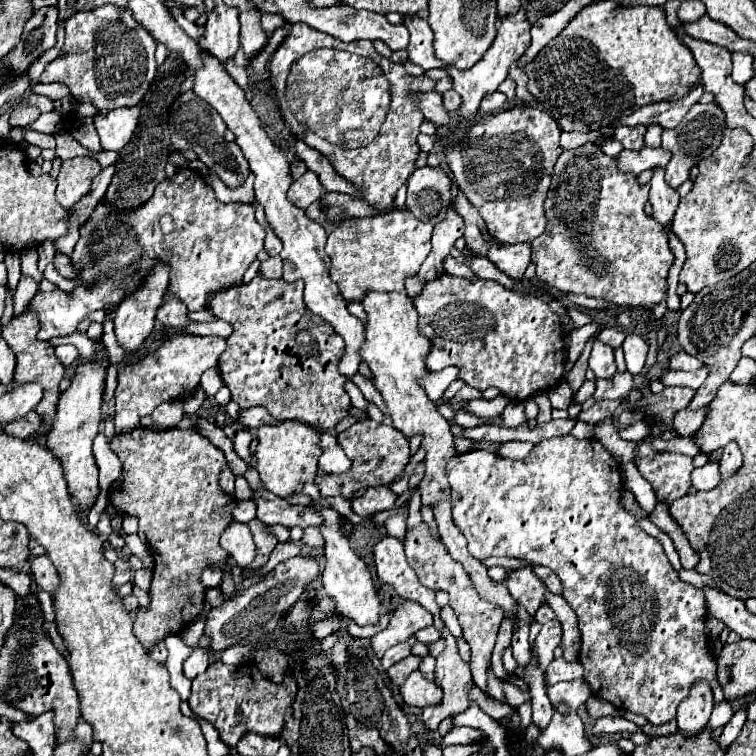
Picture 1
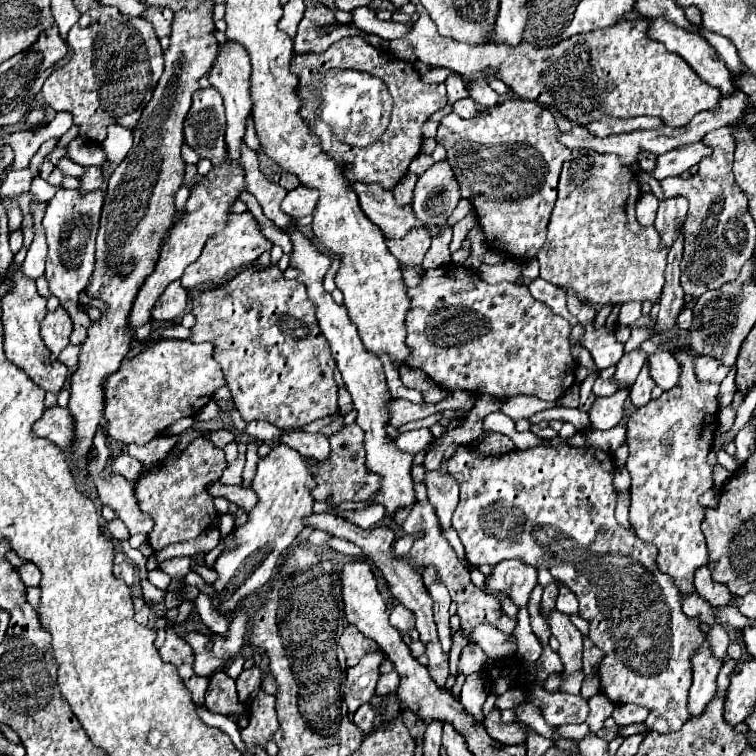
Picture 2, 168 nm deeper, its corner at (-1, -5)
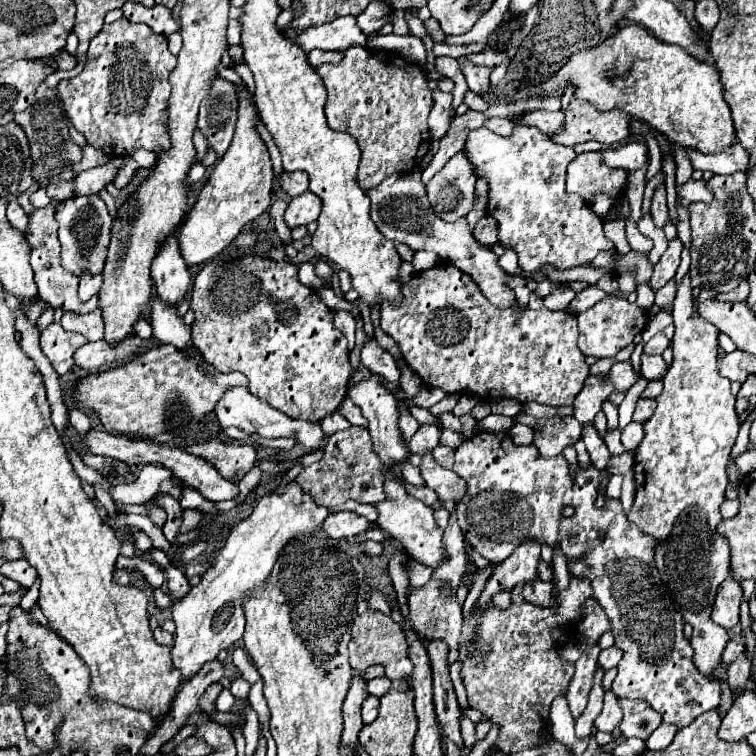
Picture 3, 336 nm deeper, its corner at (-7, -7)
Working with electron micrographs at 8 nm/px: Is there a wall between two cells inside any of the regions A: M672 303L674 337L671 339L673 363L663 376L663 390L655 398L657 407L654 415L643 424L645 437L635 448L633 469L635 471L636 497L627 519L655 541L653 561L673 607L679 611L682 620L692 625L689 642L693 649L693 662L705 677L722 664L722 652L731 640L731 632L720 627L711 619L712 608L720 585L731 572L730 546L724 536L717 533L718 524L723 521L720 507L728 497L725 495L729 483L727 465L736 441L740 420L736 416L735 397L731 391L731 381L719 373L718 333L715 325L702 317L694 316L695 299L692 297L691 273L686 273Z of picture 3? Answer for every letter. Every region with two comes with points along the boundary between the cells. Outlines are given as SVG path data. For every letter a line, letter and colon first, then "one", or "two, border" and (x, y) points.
A: one

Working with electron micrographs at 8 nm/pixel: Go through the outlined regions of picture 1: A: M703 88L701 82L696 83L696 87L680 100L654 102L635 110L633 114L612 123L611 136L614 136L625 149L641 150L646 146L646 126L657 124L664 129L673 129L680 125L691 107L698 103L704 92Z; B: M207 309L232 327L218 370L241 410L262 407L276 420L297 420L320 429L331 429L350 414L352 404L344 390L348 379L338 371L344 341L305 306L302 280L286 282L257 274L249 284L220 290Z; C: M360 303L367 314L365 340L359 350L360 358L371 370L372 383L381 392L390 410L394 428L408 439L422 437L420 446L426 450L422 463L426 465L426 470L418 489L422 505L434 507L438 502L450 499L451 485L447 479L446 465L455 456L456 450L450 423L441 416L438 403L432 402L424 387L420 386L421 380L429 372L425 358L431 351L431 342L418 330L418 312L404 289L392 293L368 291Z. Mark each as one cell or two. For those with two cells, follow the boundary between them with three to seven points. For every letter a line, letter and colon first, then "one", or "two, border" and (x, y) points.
A: two, border (645, 126), (640, 124), (630, 127), (620, 124), (612, 128)
B: one
C: one

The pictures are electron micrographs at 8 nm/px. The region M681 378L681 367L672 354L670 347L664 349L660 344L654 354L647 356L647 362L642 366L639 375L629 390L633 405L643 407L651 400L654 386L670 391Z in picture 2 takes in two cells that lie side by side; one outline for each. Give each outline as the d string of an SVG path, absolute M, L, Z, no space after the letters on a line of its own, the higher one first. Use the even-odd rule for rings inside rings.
M660 344L654 354L647 356L650 367L651 380L654 380L657 387L670 391L681 378L681 367L672 354L670 347L664 349Z
M645 362L642 370L639 371L636 382L629 390L629 397L636 408L643 407L643 405L650 402L654 386L656 386L656 383L654 383L654 380L651 380L649 363Z

